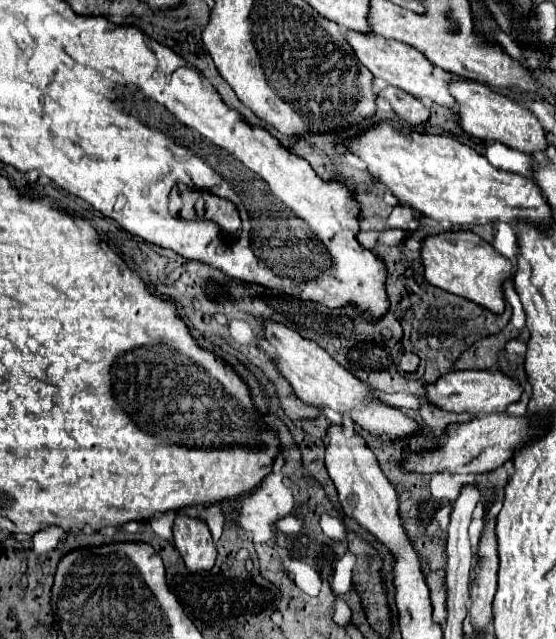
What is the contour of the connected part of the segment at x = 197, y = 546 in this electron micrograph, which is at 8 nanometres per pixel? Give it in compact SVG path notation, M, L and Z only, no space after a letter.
M178 515L174 521L174 547L190 573L210 571L216 563L216 547L206 523L198 517Z

